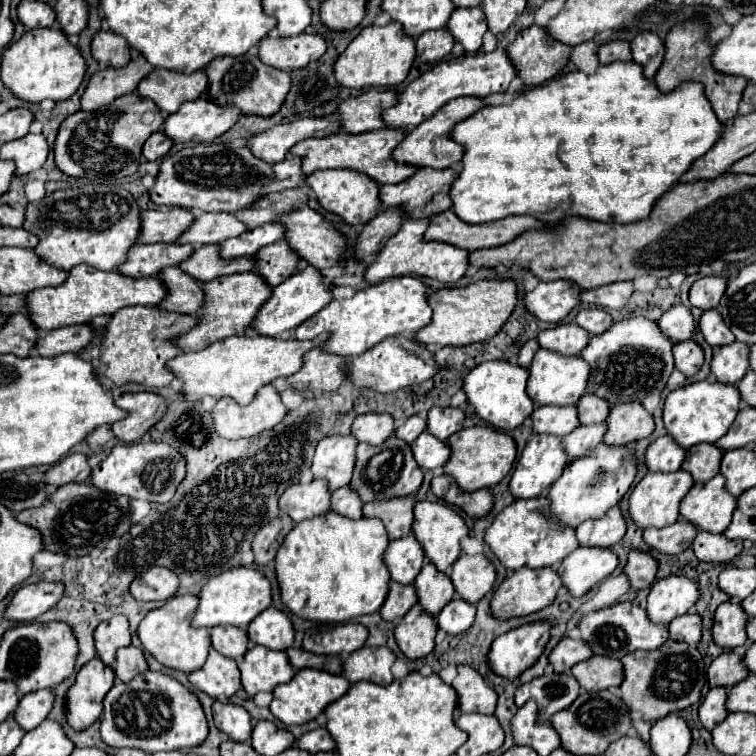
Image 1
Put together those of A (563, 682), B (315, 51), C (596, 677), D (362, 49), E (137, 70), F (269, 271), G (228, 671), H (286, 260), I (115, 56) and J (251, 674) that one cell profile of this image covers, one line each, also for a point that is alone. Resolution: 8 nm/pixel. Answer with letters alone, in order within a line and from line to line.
A
B
C
D
E
F H
G
I
J

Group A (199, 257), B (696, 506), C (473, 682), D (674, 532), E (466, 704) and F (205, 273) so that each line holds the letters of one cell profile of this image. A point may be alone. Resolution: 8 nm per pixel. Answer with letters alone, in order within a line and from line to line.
A F
B
C E
D

